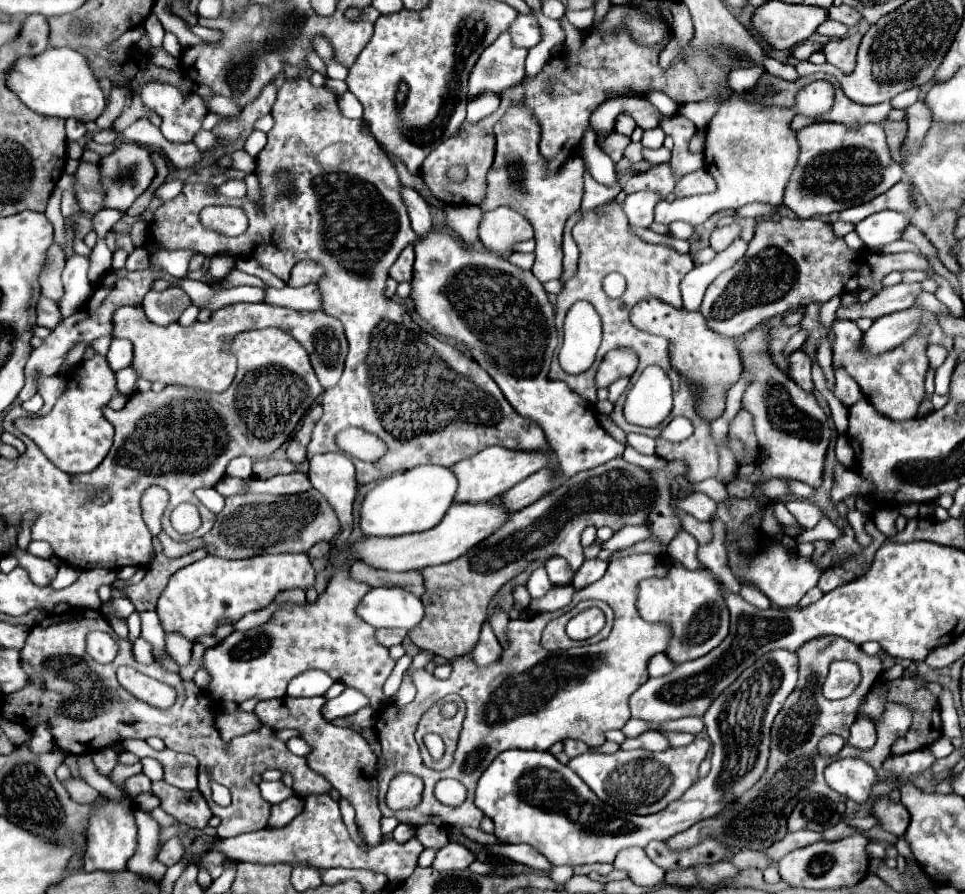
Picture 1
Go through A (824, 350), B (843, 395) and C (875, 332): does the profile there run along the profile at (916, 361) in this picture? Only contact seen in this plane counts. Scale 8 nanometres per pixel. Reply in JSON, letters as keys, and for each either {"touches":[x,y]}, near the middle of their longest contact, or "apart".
{"A":{"touches":[831,358]},"B":{"touches":[852,378]},"C":{"touches":[883,352]}}

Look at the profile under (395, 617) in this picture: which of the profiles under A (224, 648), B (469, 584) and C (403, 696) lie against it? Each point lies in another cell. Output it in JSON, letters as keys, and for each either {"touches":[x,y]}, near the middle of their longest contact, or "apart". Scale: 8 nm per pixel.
{"A":{"touches":[359,616]},"B":{"touches":[423,614]},"C":"apart"}

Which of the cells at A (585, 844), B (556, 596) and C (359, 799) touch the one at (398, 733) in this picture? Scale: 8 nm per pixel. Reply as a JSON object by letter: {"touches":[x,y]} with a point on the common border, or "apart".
{"A":{"touches":[490,763]},"B":{"touches":[549,610]},"C":{"touches":[377,794]}}

